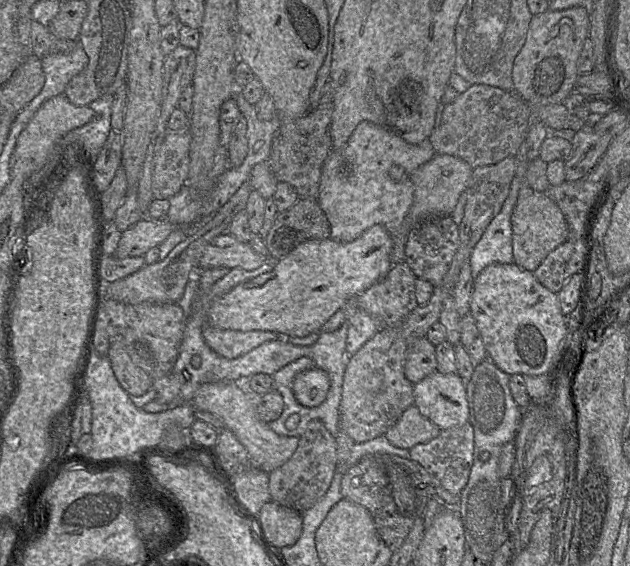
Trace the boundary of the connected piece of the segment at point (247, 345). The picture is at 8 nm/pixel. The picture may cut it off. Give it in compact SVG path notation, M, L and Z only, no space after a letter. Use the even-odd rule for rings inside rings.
M275 260L266 262L255 270L242 268L229 269L218 267L200 270L195 273L198 278L198 294L187 316L184 337L172 373L181 383L181 400L191 401L196 391L205 383L238 381L248 379L254 374L265 373L274 380L274 390L283 397L284 409L281 416L268 426L280 436L299 438L307 429L312 420L321 421L326 429L336 438L340 430L340 402L342 399L342 386L347 367L348 354L346 340L349 324L346 320L333 332L321 331L311 333L304 337L290 337L271 331L252 330L238 331L222 329L212 324L210 308L213 301L237 285L247 282L259 275L273 271ZM317 367L325 371L330 380L330 388L325 401L317 407L301 405L295 398L293 382L296 375L305 370ZM292 414L300 415L298 427L288 430L285 426L287 418Z

